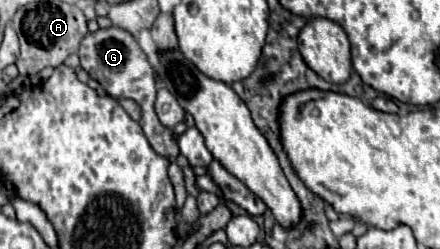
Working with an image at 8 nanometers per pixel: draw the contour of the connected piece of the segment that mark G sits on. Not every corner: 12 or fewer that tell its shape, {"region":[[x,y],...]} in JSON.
{"region":[[88,32],[80,66],[108,96],[134,100],[150,146],[176,158],[178,144],[154,112],[156,78],[136,38]]}

